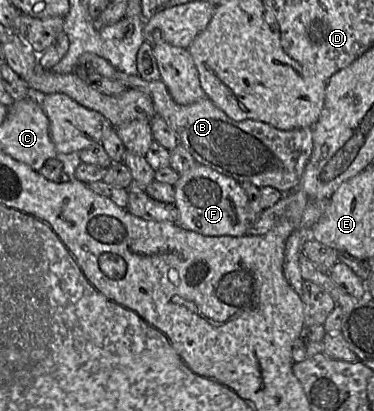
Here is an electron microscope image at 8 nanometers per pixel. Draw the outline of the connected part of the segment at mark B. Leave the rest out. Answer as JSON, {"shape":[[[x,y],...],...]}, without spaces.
{"shape":[[[93,53],[83,54],[76,64],[92,66],[98,74],[122,83],[127,89],[148,94],[156,114],[172,128],[178,138],[178,144],[181,144],[197,163],[238,183],[247,181],[259,188],[270,186],[283,194],[292,191],[299,183],[312,153],[312,127],[284,131],[252,119],[236,121],[207,97],[189,105],[180,105],[173,100],[161,80],[149,82],[138,75],[128,75]]]}

